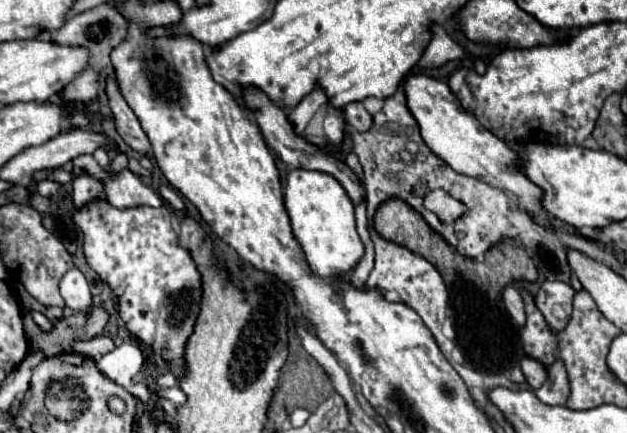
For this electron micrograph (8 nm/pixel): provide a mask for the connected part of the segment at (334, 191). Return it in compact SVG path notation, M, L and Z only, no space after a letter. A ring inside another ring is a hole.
M302 168L292 170L284 186L284 204L292 222L292 232L300 242L310 268L318 276L336 278L354 268L364 256L364 246L356 232L354 204L332 174Z

